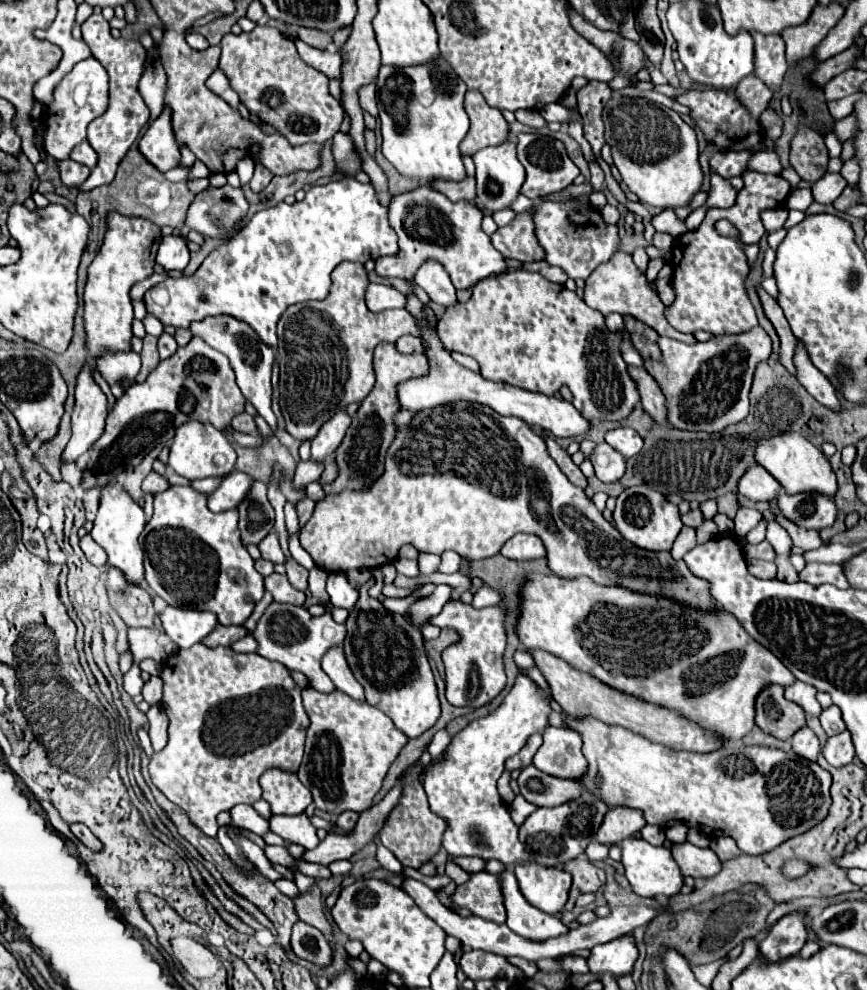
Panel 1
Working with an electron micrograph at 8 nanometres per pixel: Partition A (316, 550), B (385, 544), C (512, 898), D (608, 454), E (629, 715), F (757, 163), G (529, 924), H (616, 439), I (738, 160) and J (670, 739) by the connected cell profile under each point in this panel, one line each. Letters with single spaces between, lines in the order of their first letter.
A B
C G
D
E J
F
H
I

